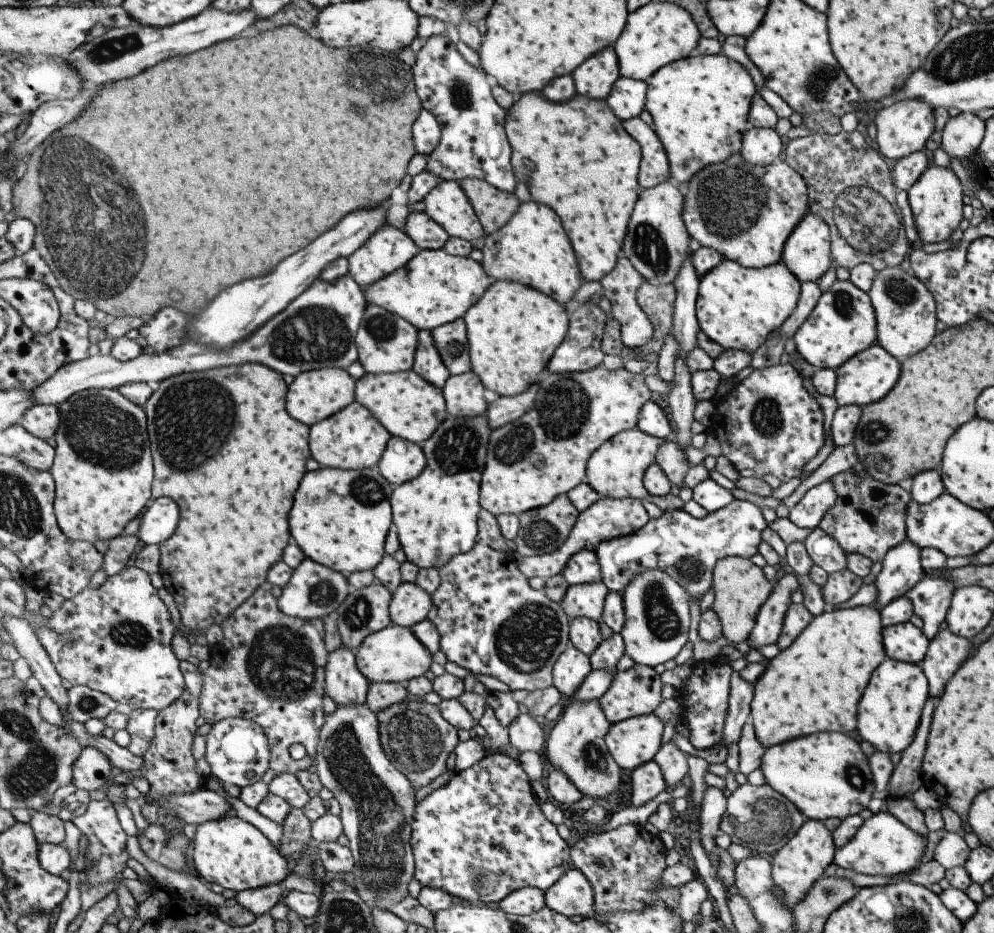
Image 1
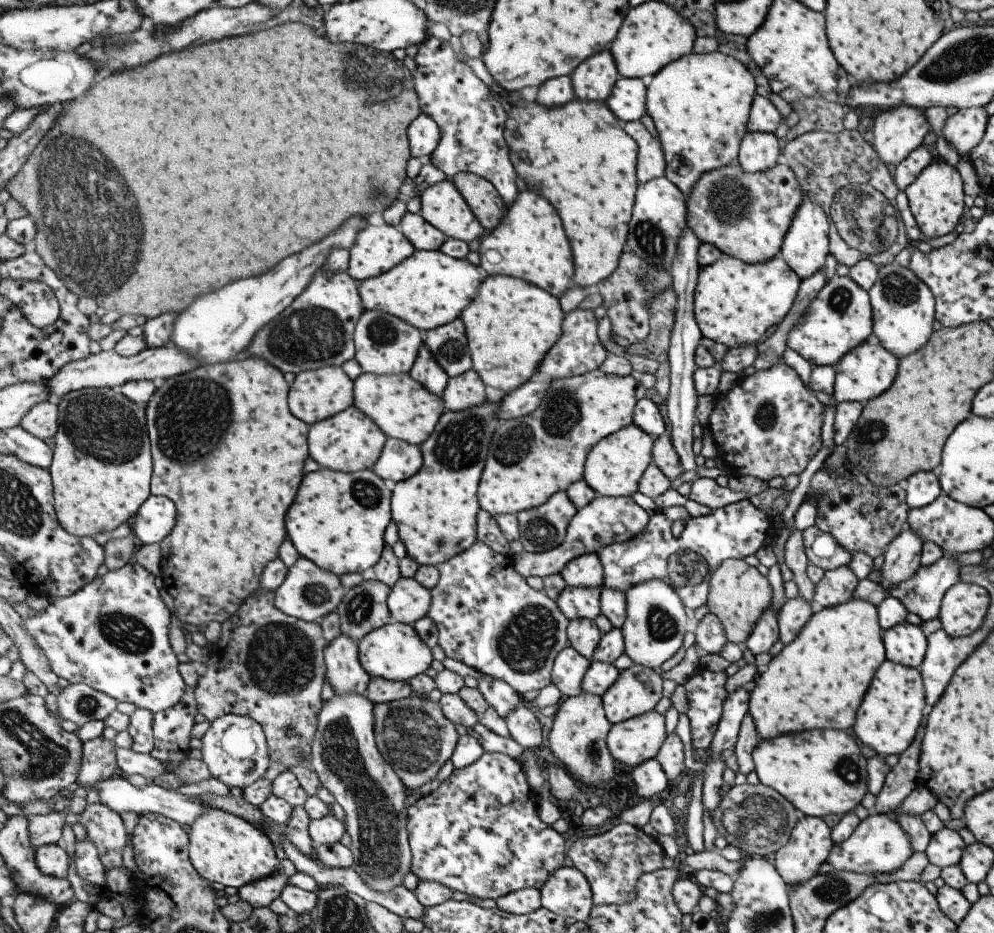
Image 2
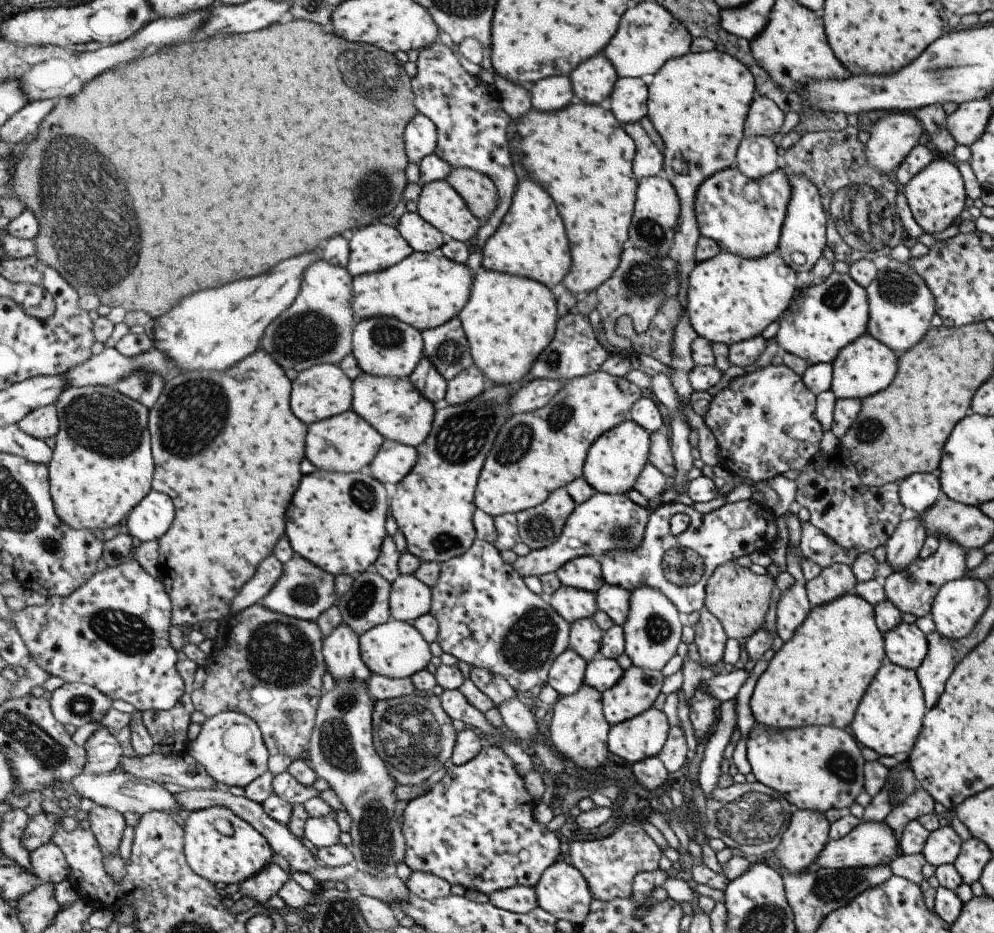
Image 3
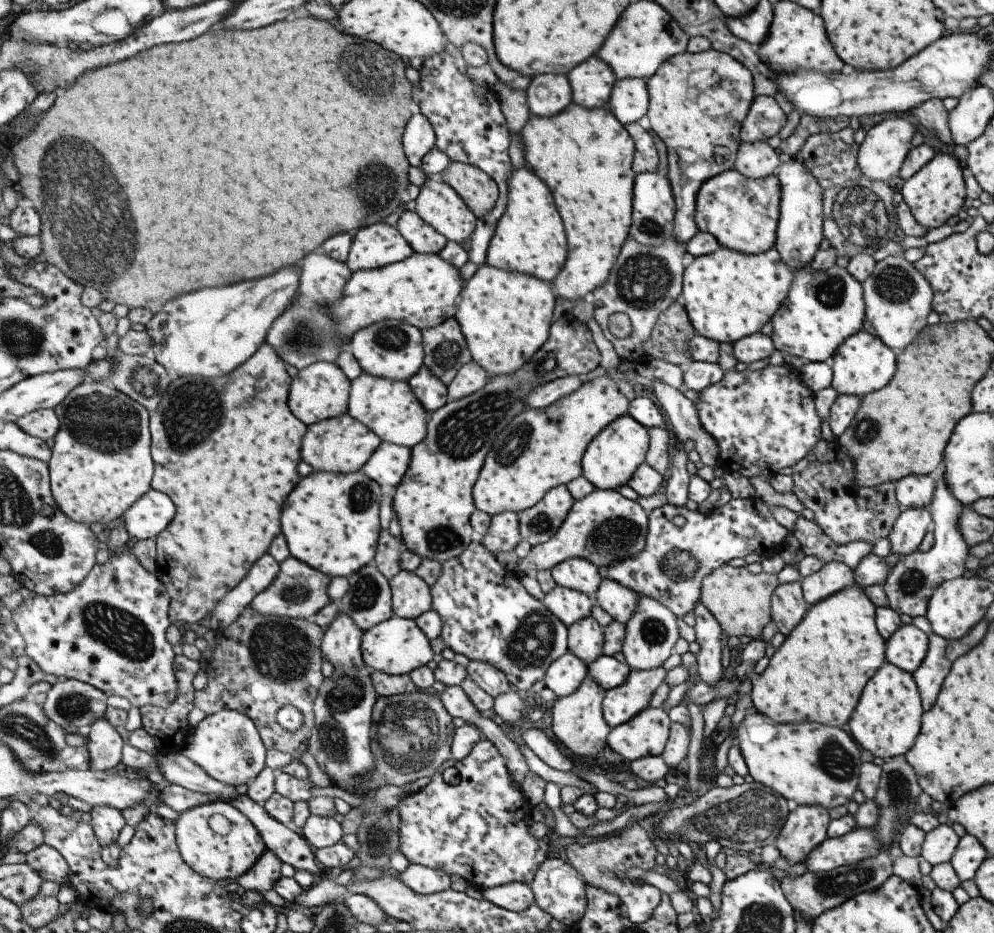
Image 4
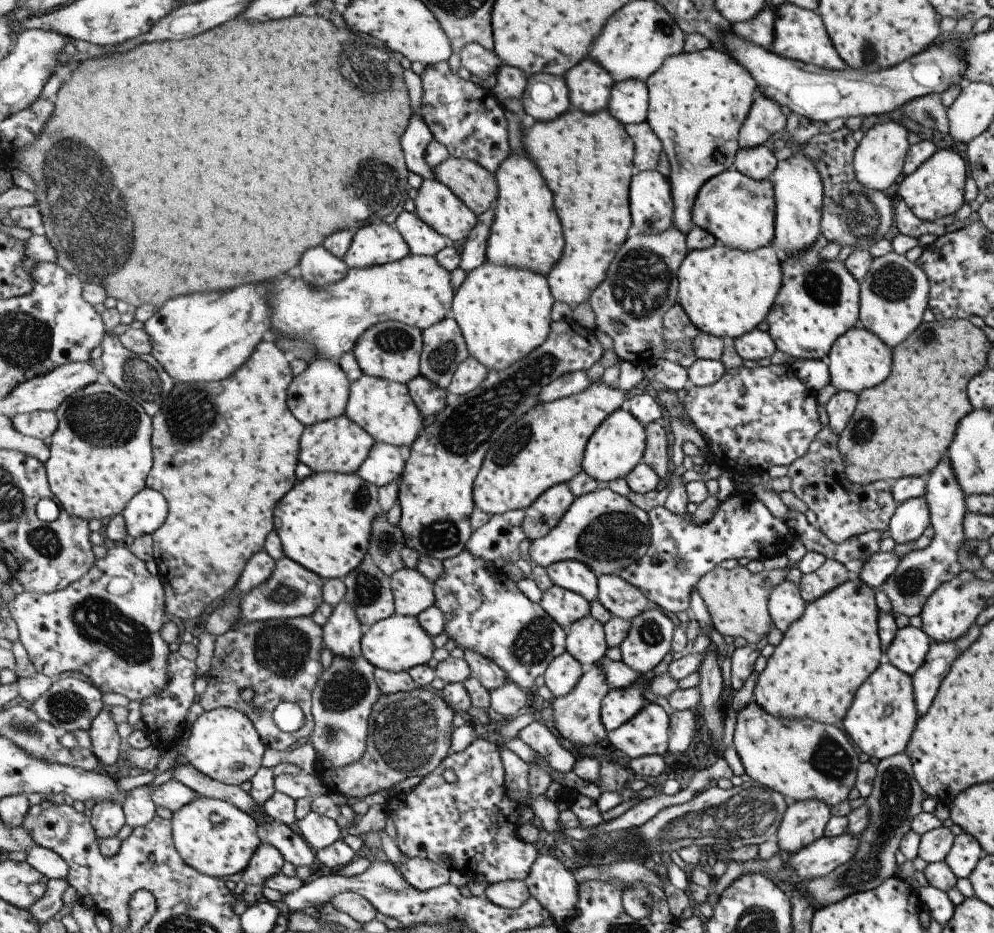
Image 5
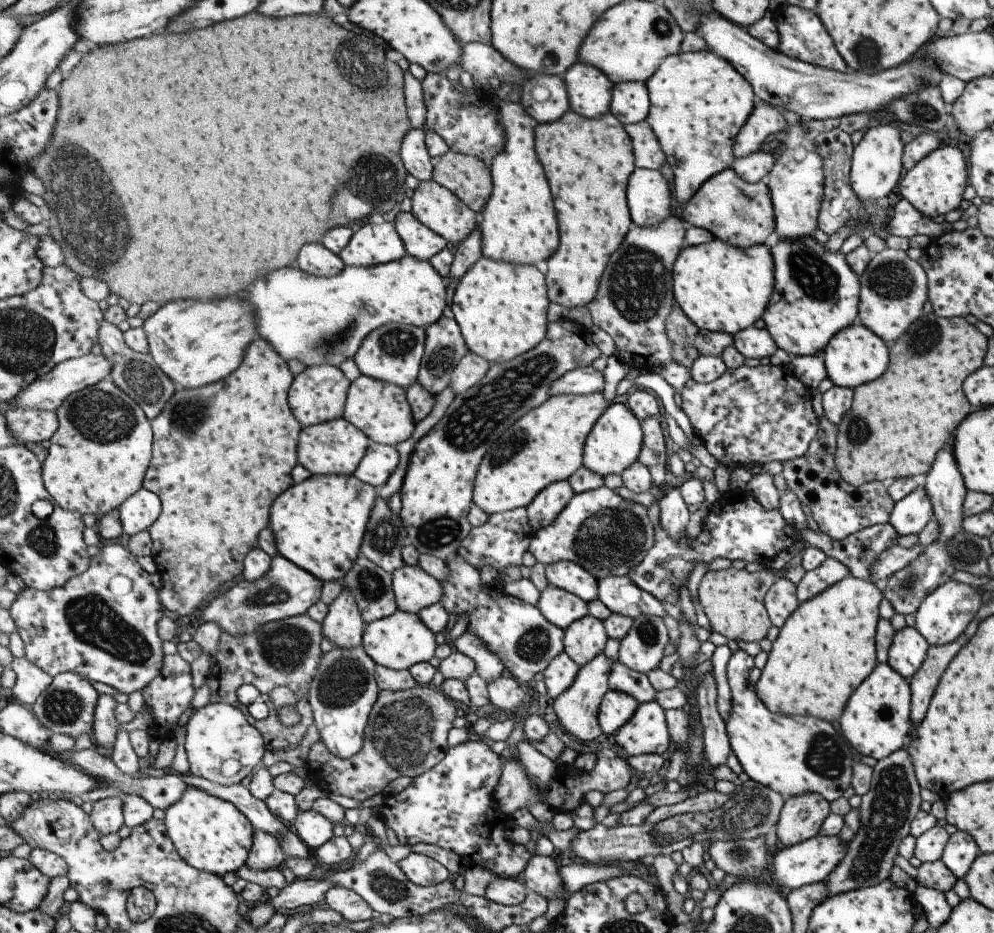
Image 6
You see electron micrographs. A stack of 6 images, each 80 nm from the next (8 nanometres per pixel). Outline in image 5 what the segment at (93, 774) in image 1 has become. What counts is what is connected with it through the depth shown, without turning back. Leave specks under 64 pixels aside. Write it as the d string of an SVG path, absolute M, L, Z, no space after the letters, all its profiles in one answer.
M105 706L92 722L88 734L91 738L91 749L98 756L102 766L113 766L121 756L121 742L118 724L112 717L110 706Z

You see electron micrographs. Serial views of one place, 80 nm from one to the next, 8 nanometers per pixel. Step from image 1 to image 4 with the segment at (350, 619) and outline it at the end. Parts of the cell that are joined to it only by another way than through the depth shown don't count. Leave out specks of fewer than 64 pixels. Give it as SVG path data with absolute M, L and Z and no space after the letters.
M375 559L348 579L349 592L339 602L340 609L352 616L361 630L368 631L395 615L391 580L379 570Z

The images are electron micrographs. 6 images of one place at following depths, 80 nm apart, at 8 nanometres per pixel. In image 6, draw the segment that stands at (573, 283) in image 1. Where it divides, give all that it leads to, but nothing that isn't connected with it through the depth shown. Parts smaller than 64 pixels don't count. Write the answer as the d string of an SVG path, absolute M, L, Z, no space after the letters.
M493 95L498 104L502 122L508 138L505 150L498 154L492 164L494 191L488 205L479 215L479 227L482 228L484 256L496 261L505 261L518 265L545 267L548 260L561 246L560 221L556 210L555 198L539 155L536 151L536 120L525 110L521 102L503 102Z

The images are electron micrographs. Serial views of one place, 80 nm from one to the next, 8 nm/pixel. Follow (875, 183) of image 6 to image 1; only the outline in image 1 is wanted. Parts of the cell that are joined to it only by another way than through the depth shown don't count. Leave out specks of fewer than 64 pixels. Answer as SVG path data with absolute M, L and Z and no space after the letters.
M917 99L889 100L876 113L874 125L876 126L876 139L874 147L880 155L891 160L899 160L904 156L923 150L925 141L934 131L934 114L930 104Z

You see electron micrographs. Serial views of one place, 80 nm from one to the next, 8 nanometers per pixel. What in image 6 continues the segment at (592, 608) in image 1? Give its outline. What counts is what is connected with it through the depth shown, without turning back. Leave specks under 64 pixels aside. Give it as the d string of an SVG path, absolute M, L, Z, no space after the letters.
M552 585L541 594L538 608L549 622L563 631L590 615L588 603L583 598Z

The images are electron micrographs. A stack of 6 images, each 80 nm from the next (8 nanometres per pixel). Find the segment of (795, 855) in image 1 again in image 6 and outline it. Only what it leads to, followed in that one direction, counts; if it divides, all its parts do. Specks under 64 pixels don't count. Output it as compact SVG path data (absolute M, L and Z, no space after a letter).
M801 794L785 799L775 830L779 843L793 846L816 836L827 814L830 814L828 803L819 794Z

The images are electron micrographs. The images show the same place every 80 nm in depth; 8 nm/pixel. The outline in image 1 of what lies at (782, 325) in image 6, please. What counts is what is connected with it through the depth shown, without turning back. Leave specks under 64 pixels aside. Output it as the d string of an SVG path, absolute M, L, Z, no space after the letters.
M835 280L829 290L817 299L809 316L793 334L794 350L815 370L835 370L875 342L875 325L868 294L855 288L849 280Z

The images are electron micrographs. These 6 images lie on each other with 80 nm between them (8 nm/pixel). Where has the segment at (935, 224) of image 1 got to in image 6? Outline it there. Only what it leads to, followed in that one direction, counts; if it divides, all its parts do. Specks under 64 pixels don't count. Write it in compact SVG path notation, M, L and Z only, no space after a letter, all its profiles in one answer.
M939 146L927 156L921 158L913 168L898 181L895 189L897 194L905 198L915 210L923 216L933 218L947 212L955 211L961 204L965 186L968 184L968 173L965 158L958 148L953 146Z

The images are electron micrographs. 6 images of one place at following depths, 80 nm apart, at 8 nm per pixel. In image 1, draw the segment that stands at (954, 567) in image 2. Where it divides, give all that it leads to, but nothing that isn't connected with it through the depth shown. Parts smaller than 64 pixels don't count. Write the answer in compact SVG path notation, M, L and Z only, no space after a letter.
M946 570L925 572L925 576L916 582L905 594L911 601L912 612L922 620L922 633L930 641L945 621L949 599L954 591L946 578Z

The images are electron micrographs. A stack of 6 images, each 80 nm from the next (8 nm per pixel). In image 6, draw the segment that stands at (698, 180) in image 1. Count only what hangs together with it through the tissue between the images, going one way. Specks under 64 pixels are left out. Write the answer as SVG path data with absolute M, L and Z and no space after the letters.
M724 169L716 176L709 178L704 186L683 206L681 213L684 221L688 226L705 228L709 230L713 237L720 239L722 242L731 243L732 246L744 247L754 246L757 244L766 244L773 237L774 233L774 216L772 205L769 198L769 190L765 181L755 184L744 182L732 169Z

